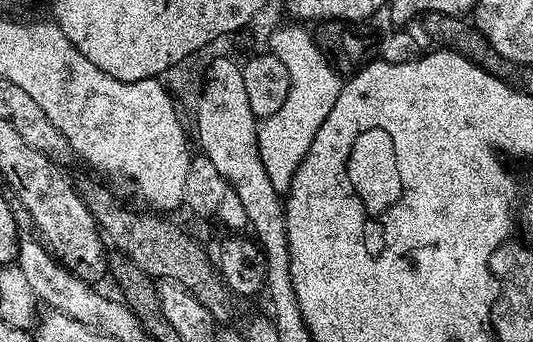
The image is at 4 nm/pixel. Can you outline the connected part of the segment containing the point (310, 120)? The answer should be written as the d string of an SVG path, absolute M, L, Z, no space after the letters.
M288 23L292 24L284 24L273 30L268 44L272 47L269 48L271 55L279 58L282 71L290 74L290 94L286 94L282 110L259 121L256 130L262 166L266 166L270 182L274 182L274 190L281 194L287 193L292 185L302 158L306 158L310 150L310 142L314 142L314 134L318 134L322 122L326 122L330 110L334 110L334 102L338 102L342 87L341 73L321 54L313 33L309 29L307 32L303 23Z

